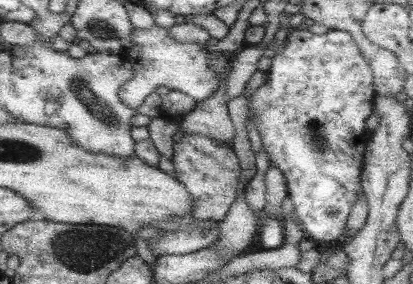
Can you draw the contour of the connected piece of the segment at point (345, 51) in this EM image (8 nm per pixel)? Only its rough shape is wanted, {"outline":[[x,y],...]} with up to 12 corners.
{"outline":[[296,28],[251,94],[301,229],[347,234],[372,69]]}

